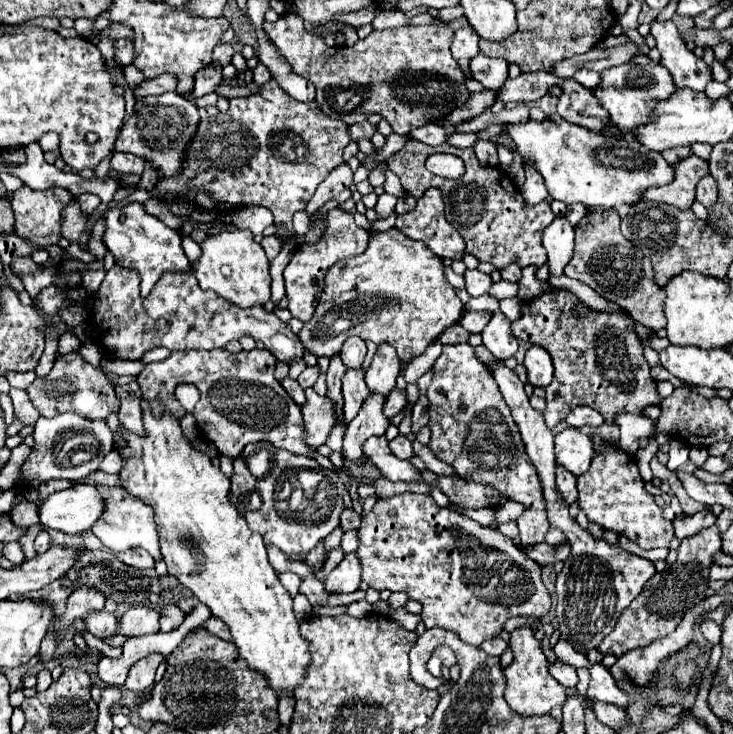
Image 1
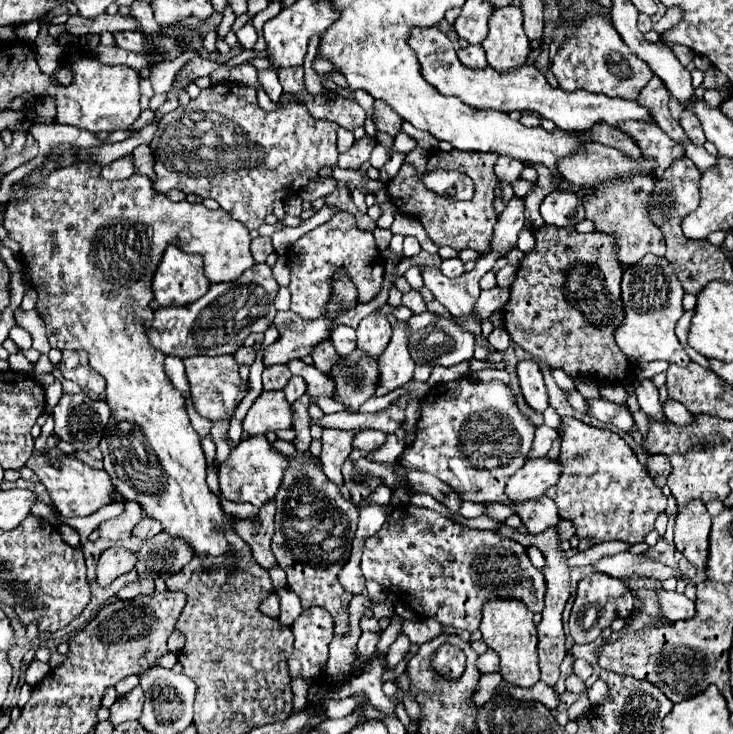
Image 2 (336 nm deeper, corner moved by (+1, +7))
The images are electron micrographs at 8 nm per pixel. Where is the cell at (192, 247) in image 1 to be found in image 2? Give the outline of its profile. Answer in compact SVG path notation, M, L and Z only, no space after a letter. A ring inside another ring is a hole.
M220 82L220 84L214 84L206 90L200 92L198 98L190 100L186 106L178 106L176 112L164 116L164 120L160 122L160 128L156 132L156 138L152 138L150 142L150 148L152 148L152 154L154 154L154 172L156 172L156 180L154 180L154 190L158 192L170 192L172 188L176 190L182 190L184 194L196 194L196 196L202 196L202 198L212 198L220 204L222 210L226 210L234 220L240 220L248 230L256 230L264 218L268 214L272 214L272 208L274 208L274 202L280 198L280 200L286 200L288 196L292 194L300 194L310 180L314 180L318 176L318 170L324 168L324 166L336 166L336 158L338 158L338 152L336 152L336 132L338 132L338 124L332 124L332 122L326 122L326 120L316 120L310 116L308 108L304 102L296 102L296 98L292 94L282 94L280 102L278 102L278 108L272 110L272 112L266 112L258 106L258 100L256 100L256 90L252 86L242 86L238 82Z

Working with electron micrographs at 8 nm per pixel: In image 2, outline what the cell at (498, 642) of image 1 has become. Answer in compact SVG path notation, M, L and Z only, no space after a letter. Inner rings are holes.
M488 648L484 654L478 656L476 666L480 672L496 672L498 670L498 654Z

